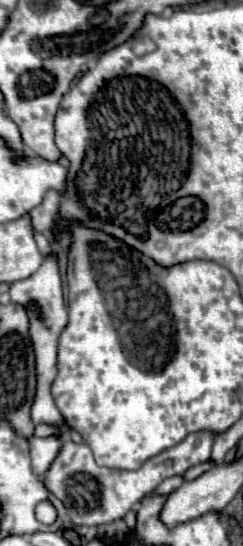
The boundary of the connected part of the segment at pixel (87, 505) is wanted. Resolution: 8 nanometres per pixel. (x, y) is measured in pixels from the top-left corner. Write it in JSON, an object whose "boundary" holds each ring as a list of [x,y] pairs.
{"boundary":[[[193,433],[181,445],[175,445],[173,449],[167,449],[167,451],[151,457],[137,471],[99,467],[93,459],[91,449],[85,443],[73,443],[71,439],[67,439],[67,441],[63,441],[59,455],[55,457],[55,461],[51,463],[51,467],[45,473],[45,487],[55,497],[61,499],[61,503],[65,505],[65,509],[75,525],[113,523],[117,519],[123,519],[125,513],[135,503],[139,503],[147,493],[151,493],[165,479],[183,475],[189,467],[209,461],[213,439],[215,437],[211,433]]]}

